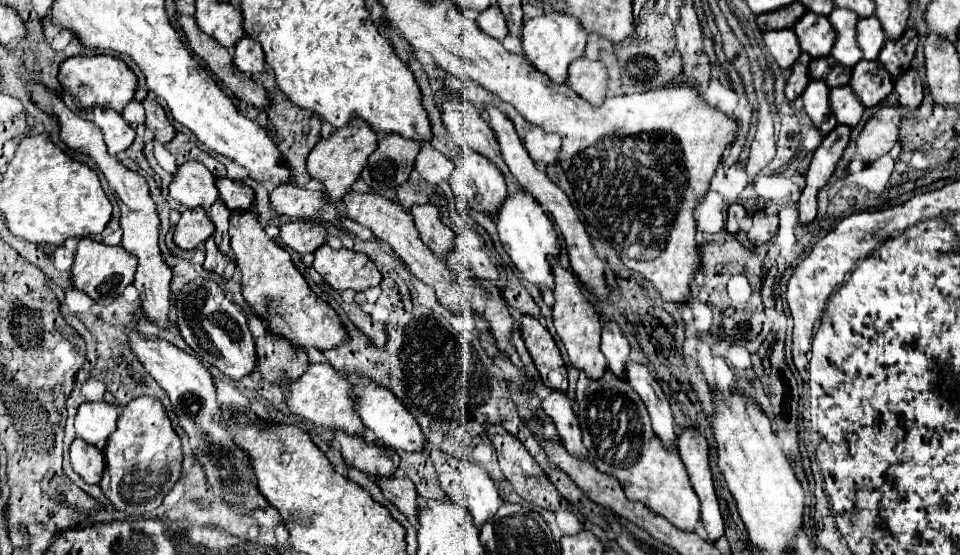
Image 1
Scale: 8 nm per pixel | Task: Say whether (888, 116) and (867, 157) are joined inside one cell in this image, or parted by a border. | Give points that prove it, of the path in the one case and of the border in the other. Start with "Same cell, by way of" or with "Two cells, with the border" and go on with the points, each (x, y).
Same cell, by way of (875, 137)

